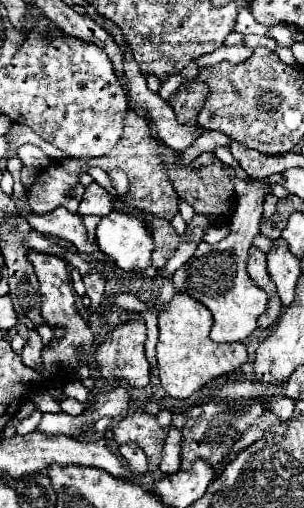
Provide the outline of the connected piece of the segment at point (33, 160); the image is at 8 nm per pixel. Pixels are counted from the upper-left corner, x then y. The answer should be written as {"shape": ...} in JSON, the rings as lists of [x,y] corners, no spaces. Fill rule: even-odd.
{"shape":[[[24,144],[22,148],[18,148],[18,158],[26,166],[34,166],[34,168],[46,168],[52,164],[52,160],[34,144]]]}

